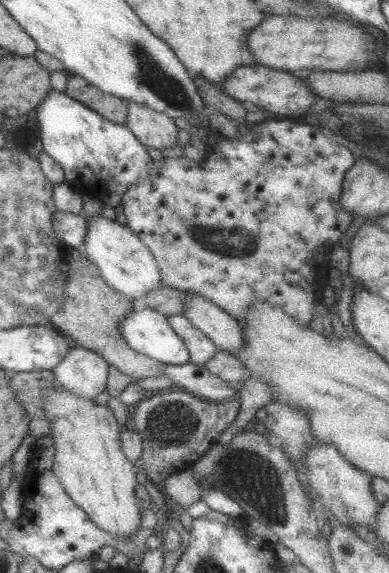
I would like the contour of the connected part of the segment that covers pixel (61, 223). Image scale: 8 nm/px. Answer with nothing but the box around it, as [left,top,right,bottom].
[51,209,87,249]

